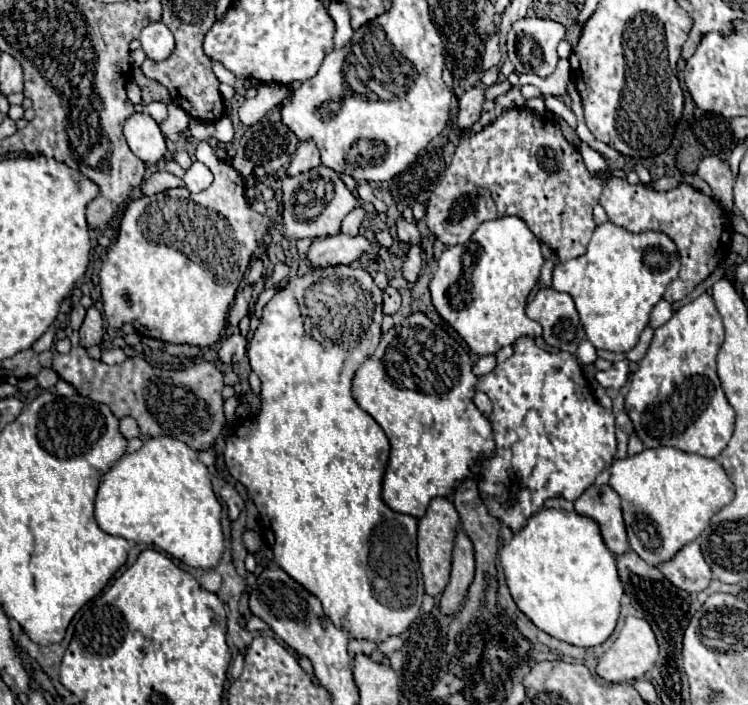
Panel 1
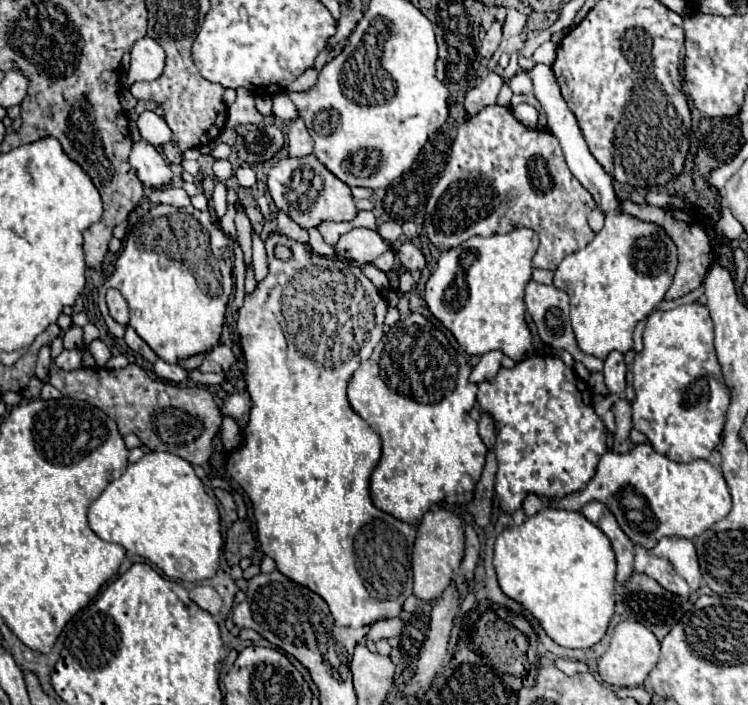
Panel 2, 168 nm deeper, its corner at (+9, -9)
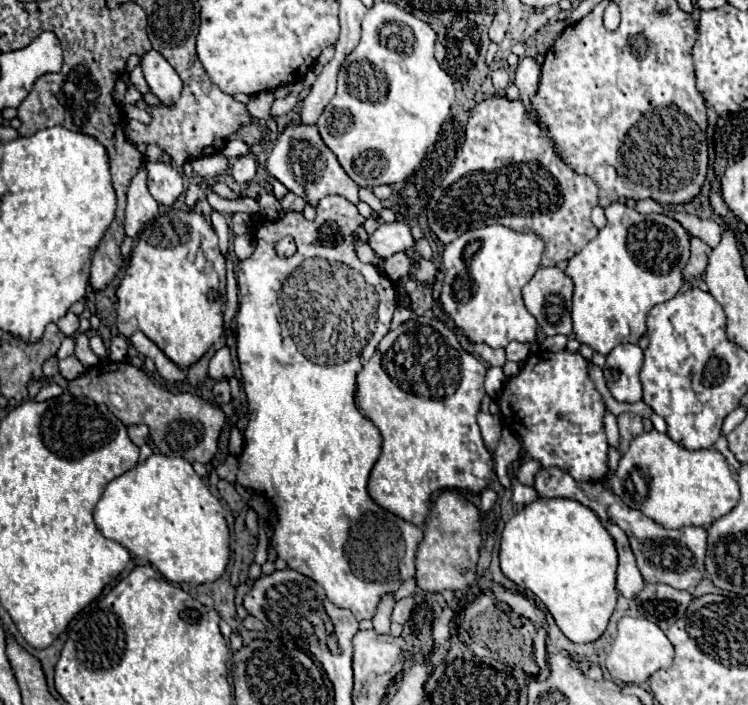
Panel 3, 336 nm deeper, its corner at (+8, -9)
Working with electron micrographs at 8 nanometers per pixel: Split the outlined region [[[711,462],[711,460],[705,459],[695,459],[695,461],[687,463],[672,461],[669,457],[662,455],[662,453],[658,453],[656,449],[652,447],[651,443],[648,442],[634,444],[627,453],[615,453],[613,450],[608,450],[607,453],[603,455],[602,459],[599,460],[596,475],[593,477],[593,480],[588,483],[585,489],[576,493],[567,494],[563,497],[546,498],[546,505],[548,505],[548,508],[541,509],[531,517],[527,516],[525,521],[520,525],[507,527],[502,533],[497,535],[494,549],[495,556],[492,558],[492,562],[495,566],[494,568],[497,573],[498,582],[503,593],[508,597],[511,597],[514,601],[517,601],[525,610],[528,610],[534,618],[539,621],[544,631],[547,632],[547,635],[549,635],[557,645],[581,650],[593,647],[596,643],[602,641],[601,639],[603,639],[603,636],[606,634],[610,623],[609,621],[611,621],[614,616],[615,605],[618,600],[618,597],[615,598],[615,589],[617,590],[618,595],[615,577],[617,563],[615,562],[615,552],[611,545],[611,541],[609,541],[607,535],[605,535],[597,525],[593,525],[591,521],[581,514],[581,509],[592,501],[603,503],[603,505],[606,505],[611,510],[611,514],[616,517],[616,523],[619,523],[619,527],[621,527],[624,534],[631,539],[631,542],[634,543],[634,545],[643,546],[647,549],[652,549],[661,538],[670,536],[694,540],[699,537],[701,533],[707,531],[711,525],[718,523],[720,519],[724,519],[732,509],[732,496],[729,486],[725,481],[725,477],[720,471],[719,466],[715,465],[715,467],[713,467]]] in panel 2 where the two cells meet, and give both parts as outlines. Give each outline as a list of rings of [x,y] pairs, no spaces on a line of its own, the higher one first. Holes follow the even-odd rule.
[[[648,442],[634,444],[627,453],[608,450],[599,460],[596,475],[585,489],[563,497],[546,498],[546,505],[580,512],[589,502],[603,503],[611,510],[611,514],[616,517],[616,523],[619,523],[619,527],[631,542],[647,549],[652,549],[661,538],[670,536],[694,540],[711,525],[724,519],[732,509],[732,496],[725,477],[719,466],[713,467],[711,462],[705,459],[695,459],[687,463],[672,461],[669,457],[658,453]]]
[[[548,507],[548,508],[541,509],[540,511],[538,511],[538,513],[535,513],[535,515],[532,515],[531,517],[527,516],[525,521],[523,521],[523,523],[521,523],[520,525],[512,525],[511,527],[505,528],[505,530],[503,530],[502,533],[497,535],[496,539],[497,540],[495,541],[495,549],[494,549],[495,556],[492,558],[492,562],[495,566],[494,568],[497,573],[499,585],[503,593],[505,593],[505,595],[507,595],[508,597],[511,597],[511,599],[513,599],[514,601],[517,601],[517,603],[519,603],[522,607],[524,607],[525,610],[528,610],[534,616],[534,618],[539,621],[544,631],[547,632],[547,635],[549,635],[549,637],[551,637],[551,639],[553,639],[553,641],[555,641],[557,645],[561,645],[561,647],[565,647],[565,648],[568,647],[571,649],[583,650],[583,649],[593,647],[594,645],[596,645],[596,643],[599,643],[600,641],[602,641],[601,639],[603,639],[603,636],[606,634],[608,625],[610,623],[609,621],[611,621],[612,617],[614,616],[613,614],[615,611],[615,605],[618,600],[618,597],[615,598],[615,589],[617,590],[617,595],[618,595],[618,587],[616,584],[616,577],[615,577],[615,573],[616,573],[615,569],[616,569],[617,563],[615,562],[616,561],[615,552],[611,545],[611,541],[609,541],[609,539],[607,538],[607,535],[605,535],[605,533],[603,533],[603,531],[601,531],[601,529],[599,529],[597,525],[593,525],[593,523],[591,523],[591,521],[589,521],[587,518],[585,518],[584,515],[581,514],[581,512],[568,511],[568,510],[560,509],[560,508]]]

